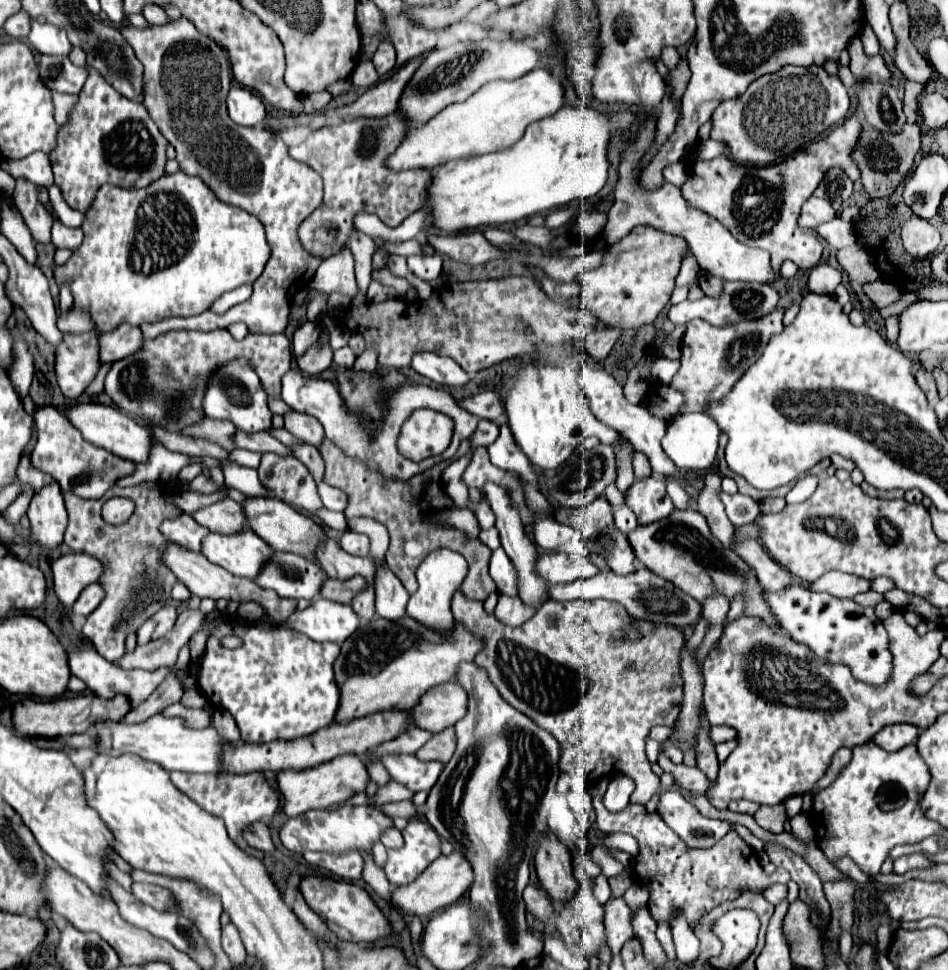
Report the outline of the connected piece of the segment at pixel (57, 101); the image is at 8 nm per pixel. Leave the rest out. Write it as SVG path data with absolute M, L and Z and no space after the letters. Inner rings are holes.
M51 91L51 95L53 95L53 105L55 105L55 121L63 125L67 121L69 111L73 109L77 101L77 95L59 95L57 91Z

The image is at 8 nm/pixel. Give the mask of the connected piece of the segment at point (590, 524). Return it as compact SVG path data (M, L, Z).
M597 499L595 503L583 507L583 509L559 509L555 513L555 519L563 525L569 525L573 529L577 529L585 541L587 541L587 547L589 551L593 553L599 553L599 555L605 555L607 557L607 563L609 567L617 573L617 575L629 575L631 571L635 571L635 553L631 551L631 543L627 543L627 535L621 533L617 527L615 527L615 521L613 521L613 513L611 513L611 507L605 499Z

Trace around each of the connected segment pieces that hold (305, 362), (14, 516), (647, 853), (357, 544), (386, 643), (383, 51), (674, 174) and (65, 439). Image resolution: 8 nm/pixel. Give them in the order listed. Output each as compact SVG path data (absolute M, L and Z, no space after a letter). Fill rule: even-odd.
M315 343L303 357L299 357L299 371L303 371L303 375L319 375L331 367L331 357L333 351L329 345L319 347L319 343Z
M23 485L23 487L25 487L25 493L23 493L15 503L11 503L11 505L5 509L5 513L3 513L9 523L19 523L21 515L23 515L23 513L27 511L27 507L29 507L29 499L34 495L29 485Z
M599 779L591 787L593 807L597 813L597 825L603 833L629 833L639 843L639 857L633 865L633 877L639 879L649 889L649 911L655 921L669 921L673 909L681 909L693 925L697 919L701 919L705 913L709 913L713 907L721 905L723 901L737 899L739 887L747 887L753 893L761 893L771 883L787 883L789 873L783 869L777 869L773 875L765 875L763 867L759 865L757 853L735 833L729 831L719 843L715 843L709 849L691 849L667 827L667 823L661 819L661 815L647 813L641 805L627 805L621 813L611 813L603 805L603 795L607 791L609 781Z
M345 531L341 535L341 539L339 539L339 545L351 555L359 555L359 557L367 557L369 555L369 539L367 539L367 535Z
M411 617L399 621L375 619L367 627L361 625L341 645L341 653L333 663L341 695L335 723L353 721L385 709L411 711L427 689L453 681L457 665L461 661L473 661L481 647L481 639L471 635L459 623L455 625L451 639L437 635Z
M379 45L373 55L373 65L379 75L389 75L395 67L395 49L391 45Z
M675 161L675 163L669 163L665 169L663 169L663 177L665 181L681 187L685 181L687 181L687 169L685 169L685 163L683 161Z
M43 407L35 413L37 443L31 451L31 465L43 473L49 473L57 483L81 497L101 497L113 483L125 475L131 475L135 465L121 459L101 447L87 443L81 433L53 407Z

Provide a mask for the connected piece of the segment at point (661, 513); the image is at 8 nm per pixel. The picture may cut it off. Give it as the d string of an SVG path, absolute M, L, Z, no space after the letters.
M659 477L635 481L627 495L627 505L637 515L639 525L665 519L673 511L673 503L667 495L665 483Z

